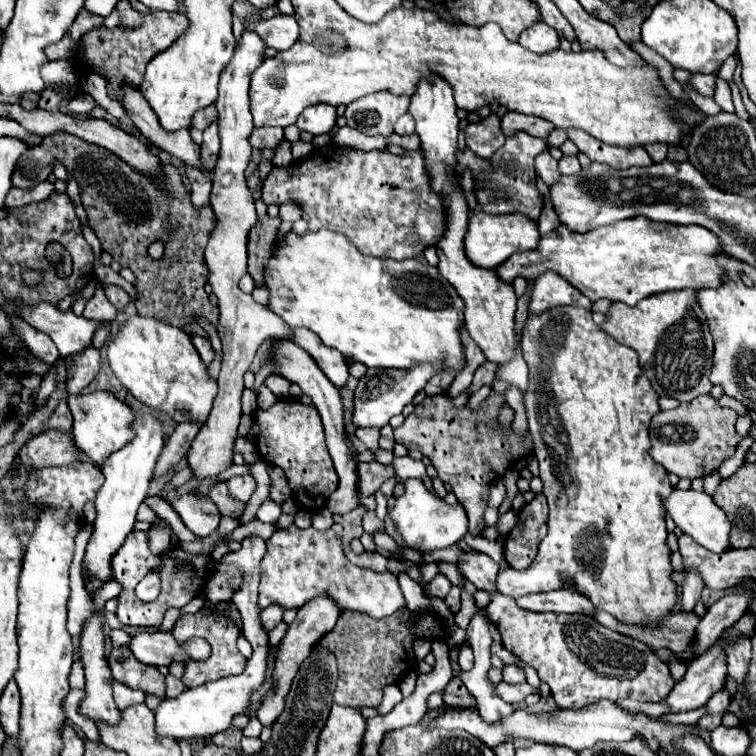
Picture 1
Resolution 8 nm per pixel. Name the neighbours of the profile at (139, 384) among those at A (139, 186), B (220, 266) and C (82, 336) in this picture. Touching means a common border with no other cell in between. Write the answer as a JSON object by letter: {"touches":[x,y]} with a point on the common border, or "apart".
{"A":{"touches":[160,320]},"B":{"touches":[211,403]},"C":"apart"}

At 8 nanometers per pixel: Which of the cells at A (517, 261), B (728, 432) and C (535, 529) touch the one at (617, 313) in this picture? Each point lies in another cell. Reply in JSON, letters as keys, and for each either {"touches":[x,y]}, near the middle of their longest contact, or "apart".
{"A":{"touches":[652,294]},"B":{"touches":[694,398]},"C":"apart"}

